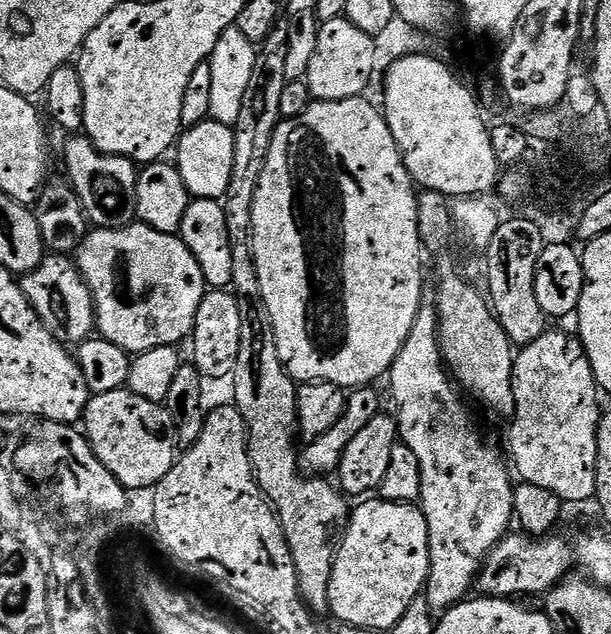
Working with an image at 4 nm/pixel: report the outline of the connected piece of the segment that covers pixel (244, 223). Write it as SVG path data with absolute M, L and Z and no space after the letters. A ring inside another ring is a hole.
M283 23L276 24L271 34L267 36L262 45L260 46L259 52L256 55L254 71L250 78L250 83L246 88L245 97L242 100L241 113L238 114L238 121L232 125L234 132L234 171L230 174L230 186L226 190L224 199L222 201L224 206L224 213L226 214L226 231L230 233L230 246L232 247L232 253L234 254L234 278L230 285L230 291L236 296L238 302L238 309L241 310L241 349L238 352L238 362L236 371L234 373L234 381L236 380L236 397L234 397L234 403L236 409L242 414L242 418L246 422L248 427L248 457L252 463L252 470L256 473L256 481L260 487L260 491L264 493L264 499L272 505L276 516L280 520L280 529L284 531L284 537L288 543L288 549L290 554L294 558L294 570L296 571L296 577L298 578L298 586L301 596L304 597L305 604L308 605L309 609L313 613L322 614L328 612L328 603L330 602L330 574L332 573L332 562L334 559L334 536L332 540L332 531L336 527L339 529L341 525L347 521L350 515L350 504L347 499L342 495L341 489L337 487L335 483L327 484L327 479L324 478L309 478L302 471L300 466L300 457L298 455L298 444L296 448L296 440L298 441L298 425L296 422L296 390L298 387L297 381L293 380L288 372L284 368L284 363L278 358L278 346L276 345L276 335L272 333L272 323L268 317L268 311L264 305L264 299L262 299L262 286L258 282L258 270L256 269L256 263L252 257L252 211L254 210L254 194L258 190L258 182L262 178L262 170L266 166L266 158L270 154L270 142L272 141L273 134L276 132L276 128L280 123L281 110L279 109L279 99L283 93L283 87L288 83L286 78L286 55L287 47L289 45L289 34L287 25Z

